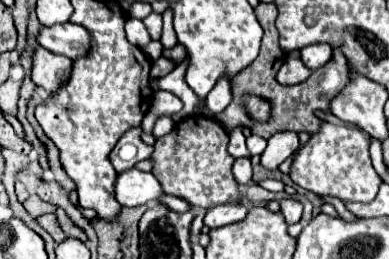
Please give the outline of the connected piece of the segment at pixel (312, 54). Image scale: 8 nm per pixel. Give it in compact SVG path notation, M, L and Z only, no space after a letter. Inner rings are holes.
M310 44L304 50L300 50L300 58L310 70L316 70L332 58L332 48L328 44Z

